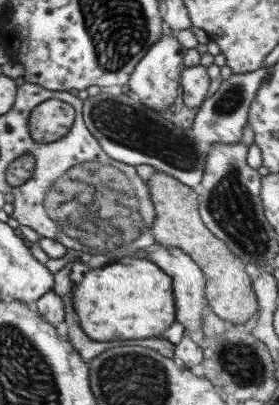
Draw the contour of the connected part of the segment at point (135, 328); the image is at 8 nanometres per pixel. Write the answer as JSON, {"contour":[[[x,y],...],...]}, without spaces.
{"contour":[[[125,257],[105,266],[107,268],[101,268],[101,270],[89,270],[83,275],[83,282],[74,286],[74,309],[85,334],[91,340],[133,340],[133,338],[161,337],[163,332],[176,321],[177,308],[172,292],[172,276],[169,276],[155,263],[145,259]]]}

